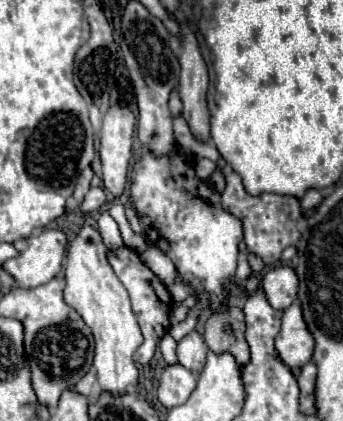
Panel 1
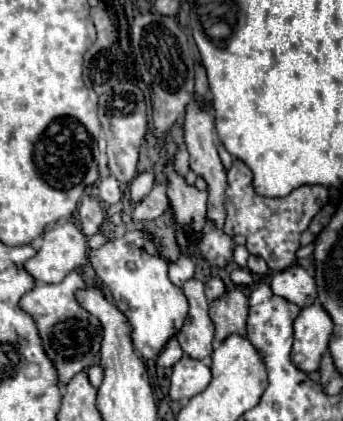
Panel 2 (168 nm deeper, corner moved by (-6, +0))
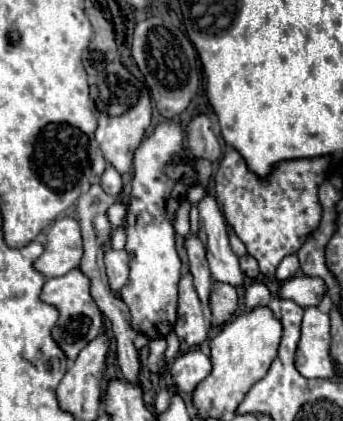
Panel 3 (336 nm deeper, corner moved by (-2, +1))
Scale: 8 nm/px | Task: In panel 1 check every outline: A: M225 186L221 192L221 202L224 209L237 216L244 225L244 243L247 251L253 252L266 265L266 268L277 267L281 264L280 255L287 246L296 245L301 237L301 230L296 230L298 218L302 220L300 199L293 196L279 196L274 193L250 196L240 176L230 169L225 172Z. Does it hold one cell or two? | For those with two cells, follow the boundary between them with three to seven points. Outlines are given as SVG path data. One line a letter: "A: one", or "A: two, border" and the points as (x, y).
A: one

